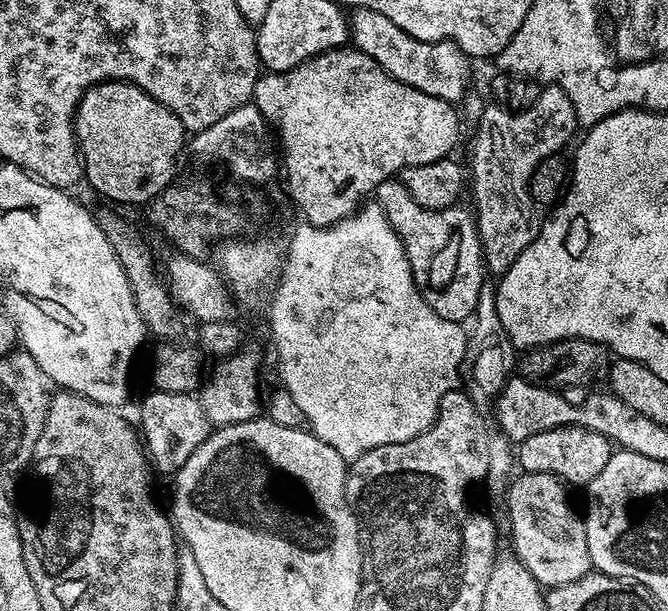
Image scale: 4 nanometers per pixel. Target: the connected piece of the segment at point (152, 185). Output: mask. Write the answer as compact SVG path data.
M105 82L95 84L85 92L76 108L76 147L84 165L83 179L100 196L116 204L147 205L160 196L173 183L176 159L186 148L186 130L182 122L162 102L150 98L136 84L127 82Z

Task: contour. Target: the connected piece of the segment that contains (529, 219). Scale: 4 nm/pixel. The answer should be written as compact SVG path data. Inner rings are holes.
M555 86L545 87L541 92L544 93L525 112L507 112L504 106L485 107L474 128L476 137L472 140L472 172L470 168L470 192L472 188L472 200L476 203L474 232L478 237L483 267L489 273L492 271L493 277L496 278L506 276L510 269L516 267L526 246L530 246L538 235L537 209L532 203L532 195L528 192L530 174L539 166L541 160L557 155L561 151L559 148L578 132L572 99Z

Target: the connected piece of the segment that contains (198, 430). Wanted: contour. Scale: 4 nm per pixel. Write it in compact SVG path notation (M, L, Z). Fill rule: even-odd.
M149 391L149 396L140 404L140 424L138 432L151 467L157 473L172 472L178 474L186 462L190 462L190 454L204 444L210 435L210 425L206 418L206 410L202 410L199 399L193 393ZM157 468L157 469L156 469Z

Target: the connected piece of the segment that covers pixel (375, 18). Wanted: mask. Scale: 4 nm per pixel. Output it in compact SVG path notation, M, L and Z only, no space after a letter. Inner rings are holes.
M354 8L350 12L350 40L355 47L366 53L386 74L393 76L398 82L418 90L422 94L430 94L434 98L442 98L449 102L463 101L468 86L469 57L457 44L443 40L431 44L425 40L406 34L386 14L378 14L369 8Z

